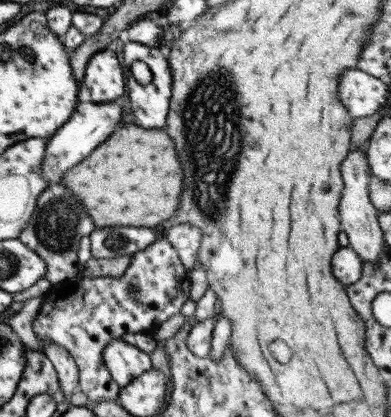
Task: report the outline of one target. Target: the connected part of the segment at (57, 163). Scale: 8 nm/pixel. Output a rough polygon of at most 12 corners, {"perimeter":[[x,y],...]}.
{"perimeter":[[80,102],[45,142],[44,181],[86,158],[120,126],[122,109]]}

